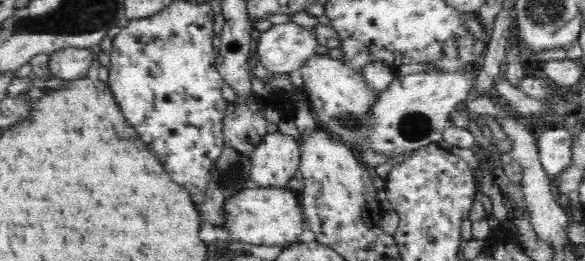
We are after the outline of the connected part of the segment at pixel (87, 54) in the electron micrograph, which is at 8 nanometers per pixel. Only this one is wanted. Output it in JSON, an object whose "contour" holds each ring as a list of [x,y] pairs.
{"contour":[[[69,47],[50,56],[52,76],[64,81],[88,78],[91,64],[93,52],[88,48]]]}

